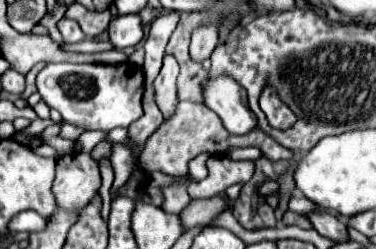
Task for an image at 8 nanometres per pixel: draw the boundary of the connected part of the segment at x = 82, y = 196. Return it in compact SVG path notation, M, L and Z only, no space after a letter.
M70 153L56 161L56 177L52 183L56 207L64 211L78 211L90 201L90 197L94 197L94 191L98 189L98 161L90 153Z

